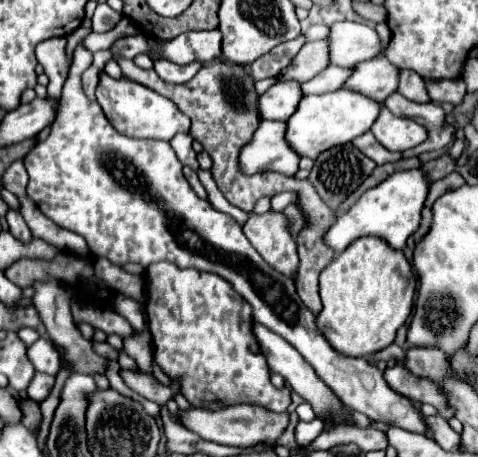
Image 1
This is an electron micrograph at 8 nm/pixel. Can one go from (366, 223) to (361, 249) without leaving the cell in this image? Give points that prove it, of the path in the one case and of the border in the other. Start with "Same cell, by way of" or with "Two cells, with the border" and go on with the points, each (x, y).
Two cells, with the border (336, 254), (342, 253), (352, 242), (364, 236), (375, 236), (377, 239), (383, 240), (388, 244), (390, 248), (393, 248), (393, 251), (402, 251)

